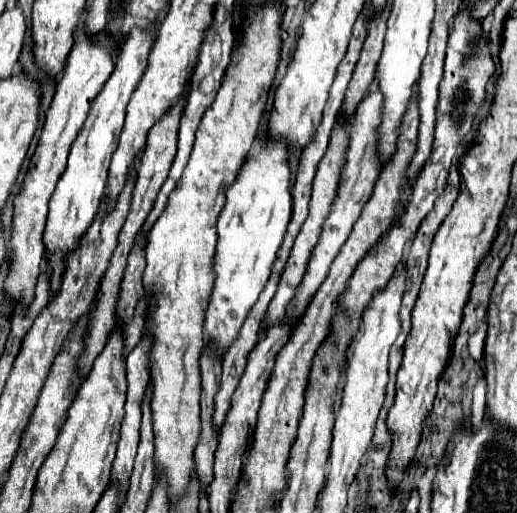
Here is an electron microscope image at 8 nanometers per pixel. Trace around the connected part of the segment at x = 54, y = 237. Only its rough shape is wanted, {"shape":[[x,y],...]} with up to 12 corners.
{"shape":[[137,28],[95,96],[49,200],[49,300],[107,184],[155,38]]}

